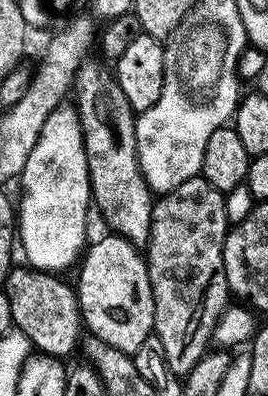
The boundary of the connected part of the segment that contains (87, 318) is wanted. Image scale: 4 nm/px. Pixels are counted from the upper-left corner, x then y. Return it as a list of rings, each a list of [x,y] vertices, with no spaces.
[[[101,237],[84,250],[85,262],[75,280],[77,304],[81,307],[84,328],[103,343],[133,354],[153,333],[155,303],[151,291],[149,266],[142,250],[124,237]]]

